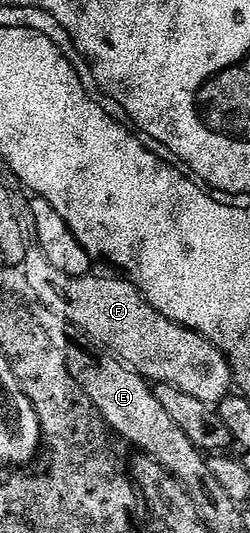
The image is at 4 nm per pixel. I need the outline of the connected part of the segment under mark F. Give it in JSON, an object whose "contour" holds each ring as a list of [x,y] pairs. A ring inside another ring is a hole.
{"contour":[[[35,244],[26,256],[22,273],[43,309],[53,310],[58,316],[70,320],[93,342],[112,351],[124,365],[132,367],[143,378],[156,384],[165,382],[174,388],[182,388],[186,396],[194,396],[194,400],[209,404],[220,403],[233,389],[232,369],[228,367],[224,353],[201,334],[162,316],[162,312],[155,310],[123,277],[71,278],[58,272]]]}

